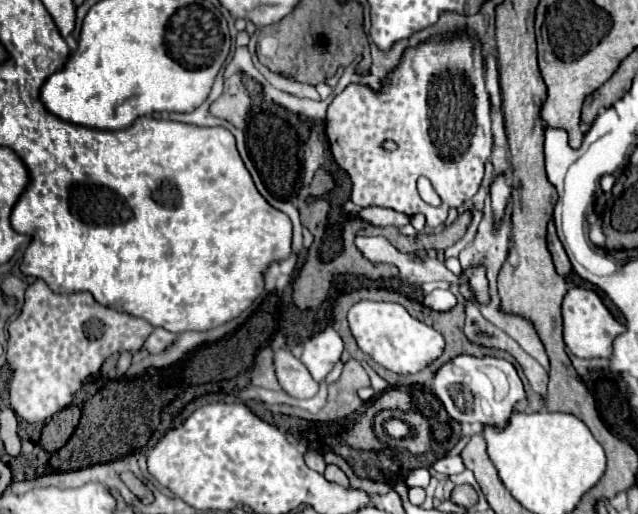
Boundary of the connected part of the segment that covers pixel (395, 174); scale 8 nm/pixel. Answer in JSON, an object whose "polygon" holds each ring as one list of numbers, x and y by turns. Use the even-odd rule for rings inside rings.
{"polygon":[[455,34,451,40,435,38,427,44,411,48,405,52,399,68,389,74,389,84,383,86,381,94,375,94,371,88,361,84,349,84,341,94,333,98,327,110,327,138,331,144,331,152,337,164,347,170,353,182,351,200,357,206,385,206,397,212,421,212,427,218,427,226,435,228,447,220,451,208,459,208,465,200,469,200,481,186,483,180,483,166,491,156,493,148,493,132,491,132,491,102,485,90,485,72,483,72,483,58,479,42,473,40,469,34,459,36],[453,74,449,80,439,80,435,84,435,100,431,100,431,120,429,120,429,92,435,78],[433,112,443,112,443,120,439,124,433,118],[431,122,435,124,435,140,439,140,439,148,443,148,445,156,437,148,435,140,431,138],[393,140,397,144,395,150,385,150,383,142],[425,176,431,180,435,192,441,198,441,206,429,206,415,194,415,180]]}

